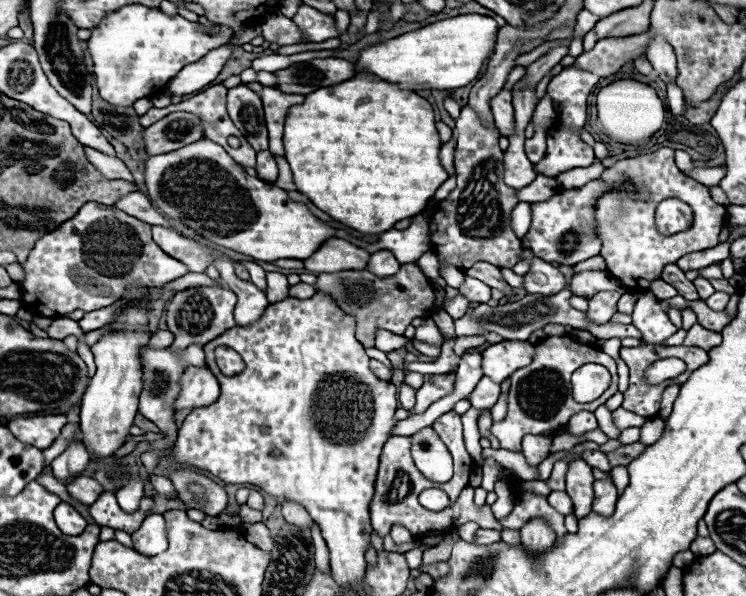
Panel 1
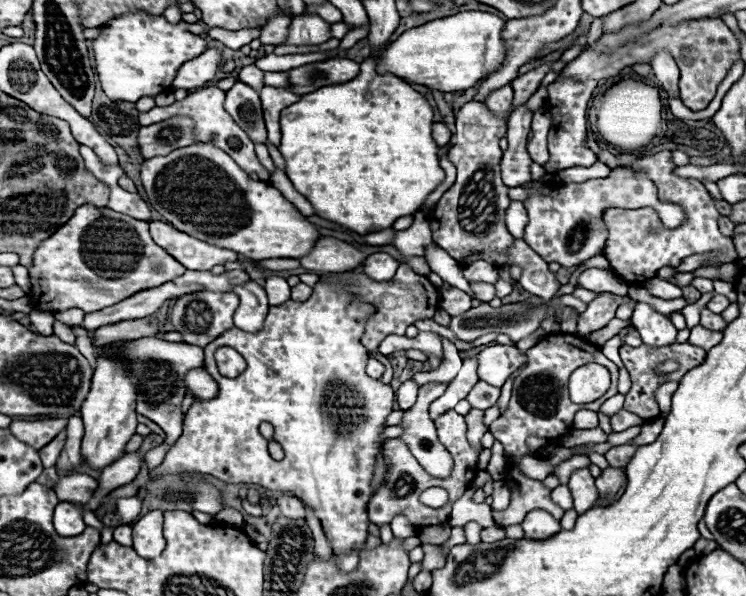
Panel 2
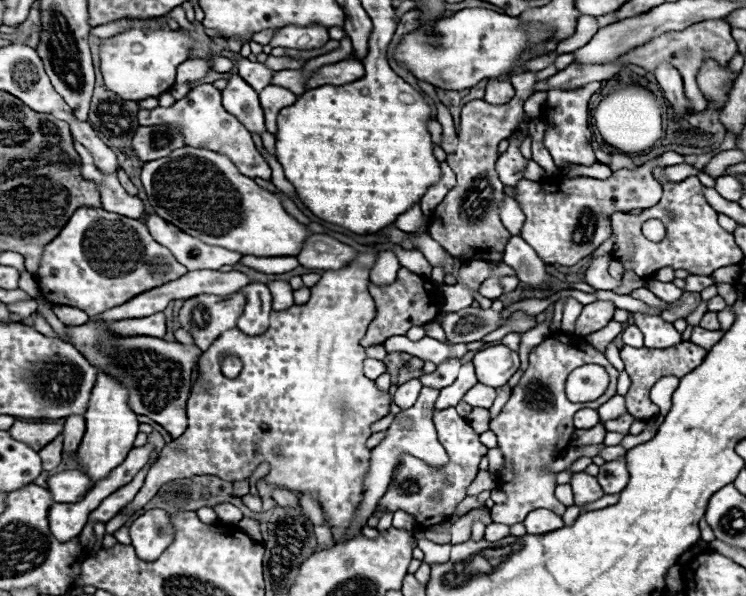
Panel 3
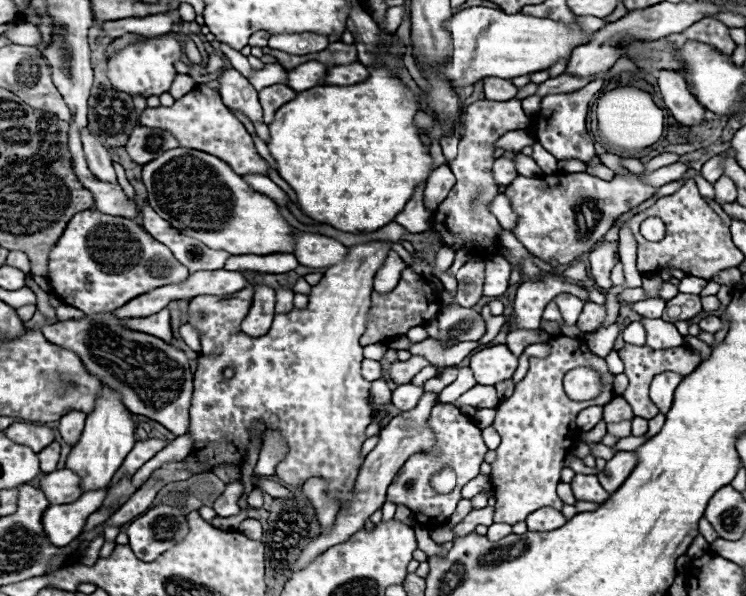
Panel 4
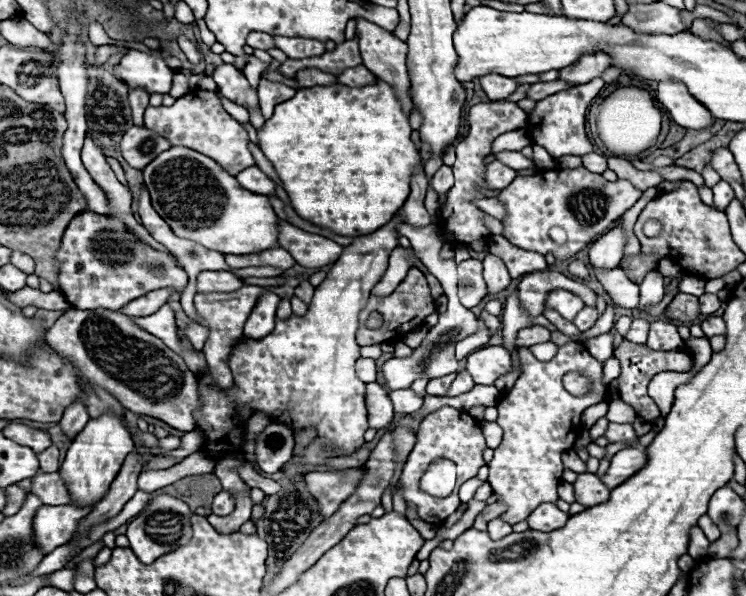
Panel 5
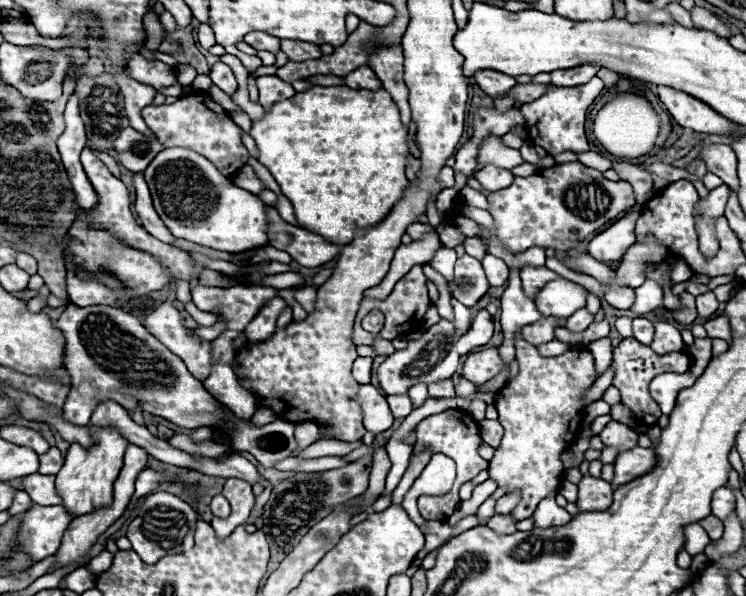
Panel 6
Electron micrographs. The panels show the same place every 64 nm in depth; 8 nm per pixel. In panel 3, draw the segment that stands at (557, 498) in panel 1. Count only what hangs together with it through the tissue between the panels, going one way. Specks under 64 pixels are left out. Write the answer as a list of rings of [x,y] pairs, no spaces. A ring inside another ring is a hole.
[[[558,484],[558,486],[556,486],[556,498],[558,498],[564,506],[572,506],[572,504],[574,504],[574,498],[572,498],[570,484]]]

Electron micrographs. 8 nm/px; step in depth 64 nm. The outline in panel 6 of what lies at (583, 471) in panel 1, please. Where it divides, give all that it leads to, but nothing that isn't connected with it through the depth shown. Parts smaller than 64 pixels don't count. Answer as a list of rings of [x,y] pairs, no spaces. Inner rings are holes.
[[[584,476],[578,484],[578,512],[608,510],[612,506],[612,486],[600,478]]]

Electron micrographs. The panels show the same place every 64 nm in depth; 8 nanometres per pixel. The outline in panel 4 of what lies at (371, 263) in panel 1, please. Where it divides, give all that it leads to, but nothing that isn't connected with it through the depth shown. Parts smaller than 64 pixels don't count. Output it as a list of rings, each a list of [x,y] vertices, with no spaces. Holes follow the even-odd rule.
[[[392,250],[392,262],[386,262],[380,272],[374,278],[374,290],[380,294],[386,294],[388,290],[394,290],[396,284],[400,282],[402,270],[406,268],[406,264],[402,262],[402,258]]]

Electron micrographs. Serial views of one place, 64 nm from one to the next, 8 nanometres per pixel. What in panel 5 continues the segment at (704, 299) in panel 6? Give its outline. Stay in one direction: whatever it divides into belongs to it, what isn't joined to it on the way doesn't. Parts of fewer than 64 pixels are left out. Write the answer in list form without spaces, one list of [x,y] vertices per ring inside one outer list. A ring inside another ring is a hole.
[[[702,294],[698,300],[700,300],[700,314],[704,316],[710,316],[720,308],[720,300],[716,298],[716,294]]]

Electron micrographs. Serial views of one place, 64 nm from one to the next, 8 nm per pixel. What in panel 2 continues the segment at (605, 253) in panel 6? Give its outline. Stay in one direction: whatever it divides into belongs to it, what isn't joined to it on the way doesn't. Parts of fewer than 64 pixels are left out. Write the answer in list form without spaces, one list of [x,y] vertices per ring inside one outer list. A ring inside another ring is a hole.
[[[588,268],[582,272],[582,276],[578,278],[578,284],[586,290],[592,292],[612,292],[618,296],[626,296],[628,294],[628,284],[622,282],[620,278],[612,276],[608,270],[604,268]]]

